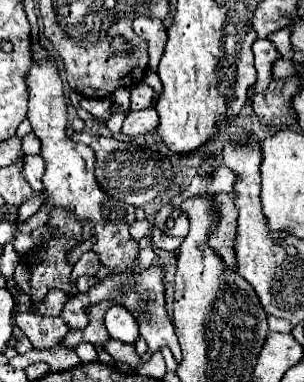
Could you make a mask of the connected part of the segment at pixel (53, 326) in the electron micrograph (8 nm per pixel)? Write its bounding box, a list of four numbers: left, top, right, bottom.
[16,313,74,349]

